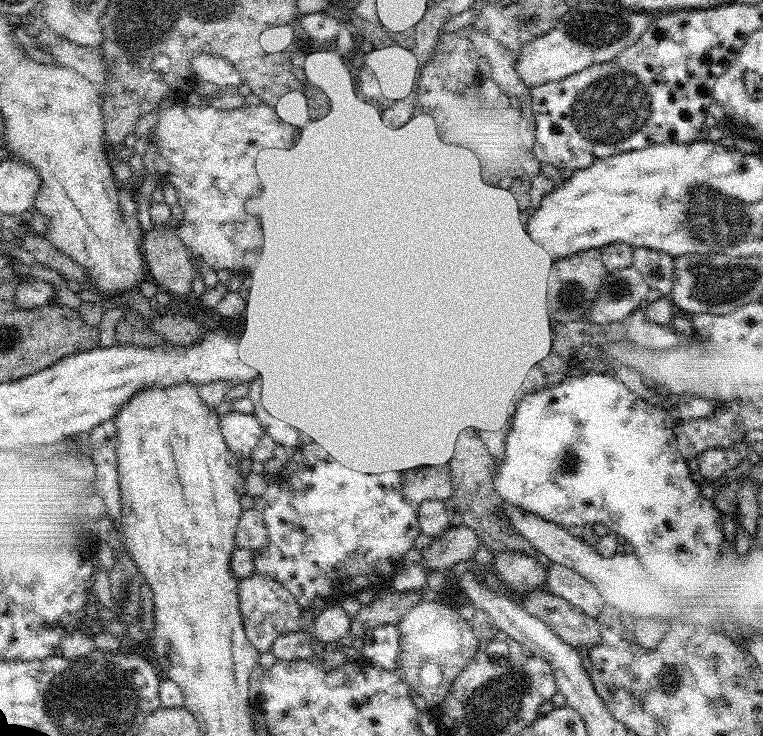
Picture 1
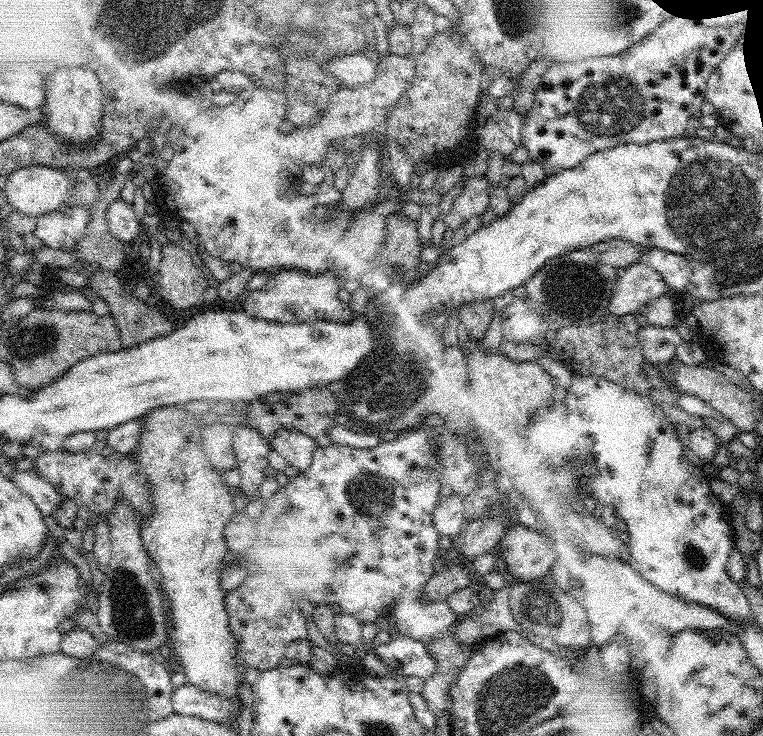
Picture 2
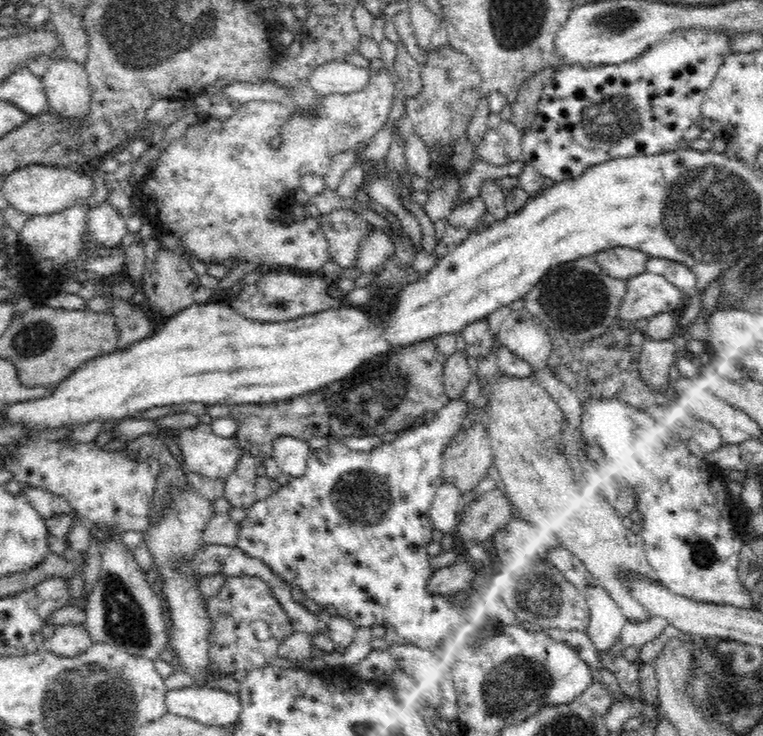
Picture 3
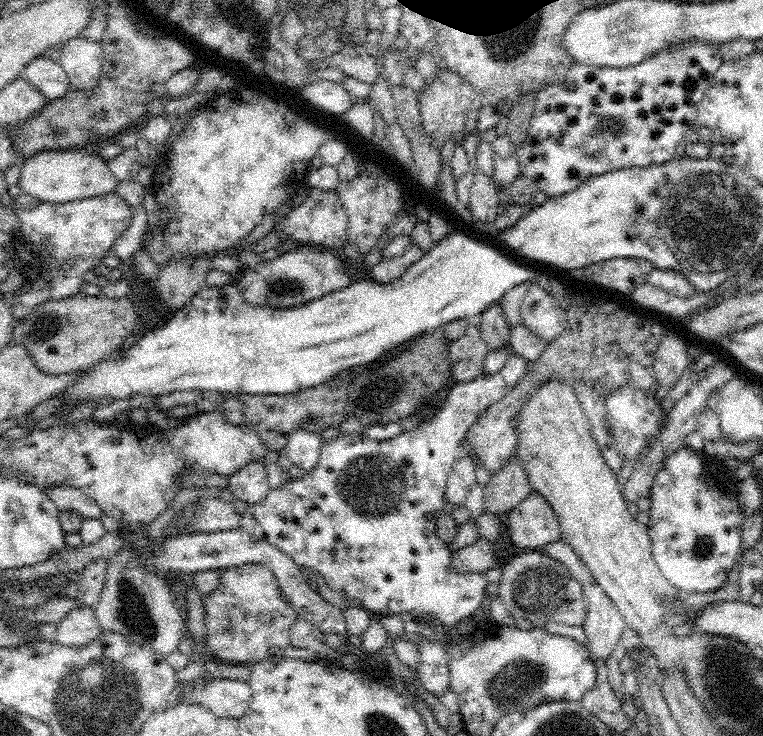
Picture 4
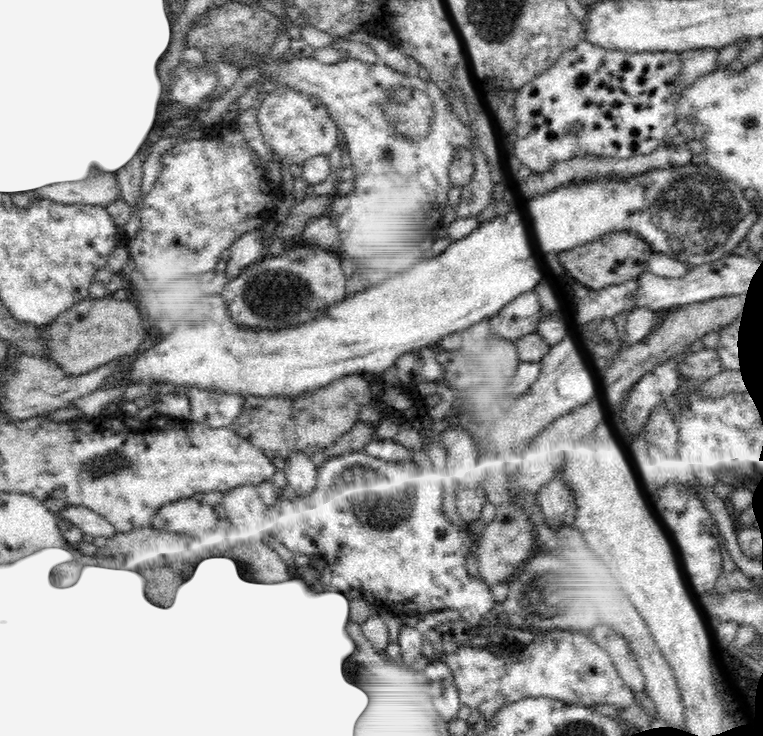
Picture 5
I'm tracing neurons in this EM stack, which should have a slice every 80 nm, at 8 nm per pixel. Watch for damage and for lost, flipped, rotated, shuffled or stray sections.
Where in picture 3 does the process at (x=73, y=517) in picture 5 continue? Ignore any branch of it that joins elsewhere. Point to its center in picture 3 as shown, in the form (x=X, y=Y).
(x=48, y=506)

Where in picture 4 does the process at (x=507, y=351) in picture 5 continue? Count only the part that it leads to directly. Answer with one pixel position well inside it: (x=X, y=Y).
(x=497, y=333)

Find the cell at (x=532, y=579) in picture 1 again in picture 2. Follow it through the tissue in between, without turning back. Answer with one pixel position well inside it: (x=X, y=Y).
(x=530, y=557)

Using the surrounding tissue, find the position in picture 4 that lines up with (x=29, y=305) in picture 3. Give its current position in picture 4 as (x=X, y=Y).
(x=36, y=295)

